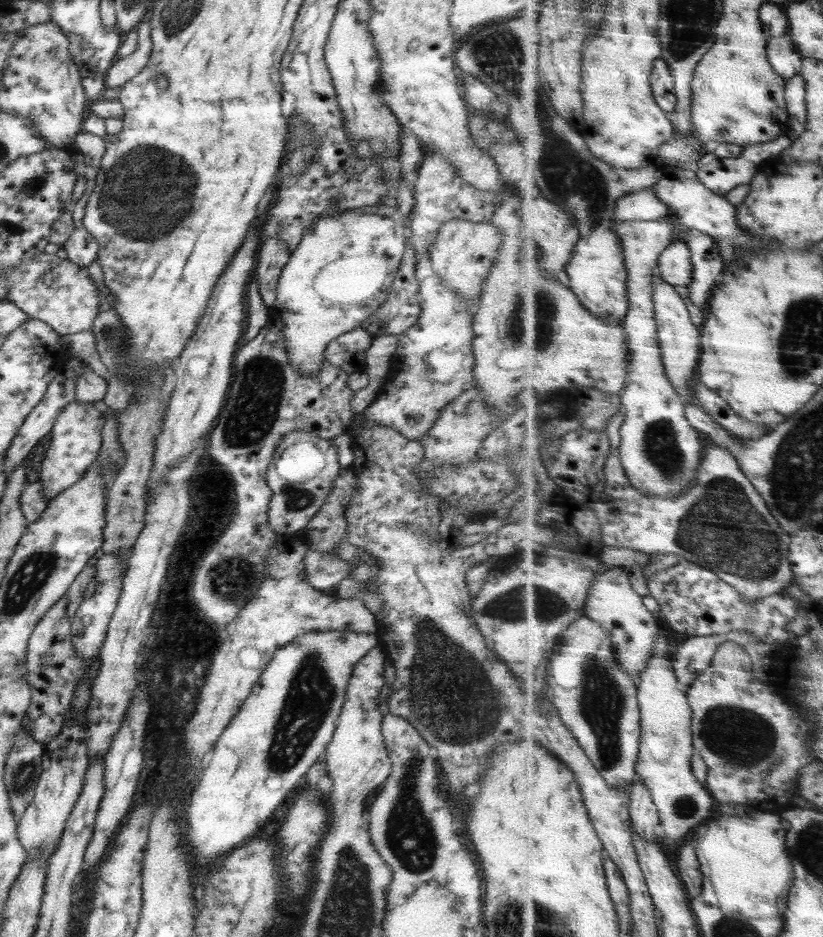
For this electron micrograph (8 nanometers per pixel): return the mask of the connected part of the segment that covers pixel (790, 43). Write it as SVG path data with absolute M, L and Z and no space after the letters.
M790 34L770 39L769 59L778 74L787 79L803 74L806 58Z

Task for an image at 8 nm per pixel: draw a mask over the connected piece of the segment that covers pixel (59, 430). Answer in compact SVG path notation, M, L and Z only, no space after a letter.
M77 400L69 402L57 416L58 418L49 432L52 434L52 439L46 450L45 459L41 463L39 476L46 499L53 499L65 488L76 484L86 474L91 464L97 460L102 442L100 430L107 422L105 416L106 414L98 410L93 403L78 402Z

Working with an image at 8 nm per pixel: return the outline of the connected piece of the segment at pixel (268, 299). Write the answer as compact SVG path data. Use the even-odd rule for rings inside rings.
M277 236L264 238L259 246L255 276L262 302L268 307L276 300L278 280L290 255L286 241Z

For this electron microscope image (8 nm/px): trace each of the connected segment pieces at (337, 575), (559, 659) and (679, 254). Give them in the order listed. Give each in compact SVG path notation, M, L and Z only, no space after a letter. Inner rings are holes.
M308 549L305 552L303 563L305 581L321 591L329 590L348 578L351 563L326 551Z
M589 618L578 620L566 632L566 644L558 647L551 674L552 701L598 771L619 792L632 788L637 779L643 737L640 690L636 676L630 676L618 659L617 645L604 626Z
M674 240L659 258L659 272L674 286L690 287L694 284L695 264L689 244Z

